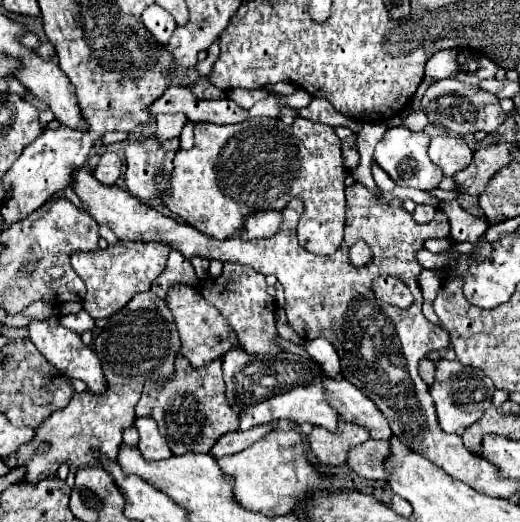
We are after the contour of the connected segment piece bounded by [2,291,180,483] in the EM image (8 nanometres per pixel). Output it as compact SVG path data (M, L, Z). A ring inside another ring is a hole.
M152 291L138 293L122 311L108 319L108 325L94 339L94 351L102 361L108 381L106 391L102 395L94 395L90 391L74 393L66 409L52 413L44 423L40 423L32 443L24 445L16 455L2 457L10 469L24 467L26 473L22 483L38 483L40 479L56 475L62 463L68 463L72 469L80 469L100 463L102 455L112 461L116 459L122 443L122 431L134 425L134 407L142 395L144 383L152 381L162 385L172 375L174 357L180 351L174 317L166 303L162 303L162 299ZM42 443L48 445L46 451L38 451Z

